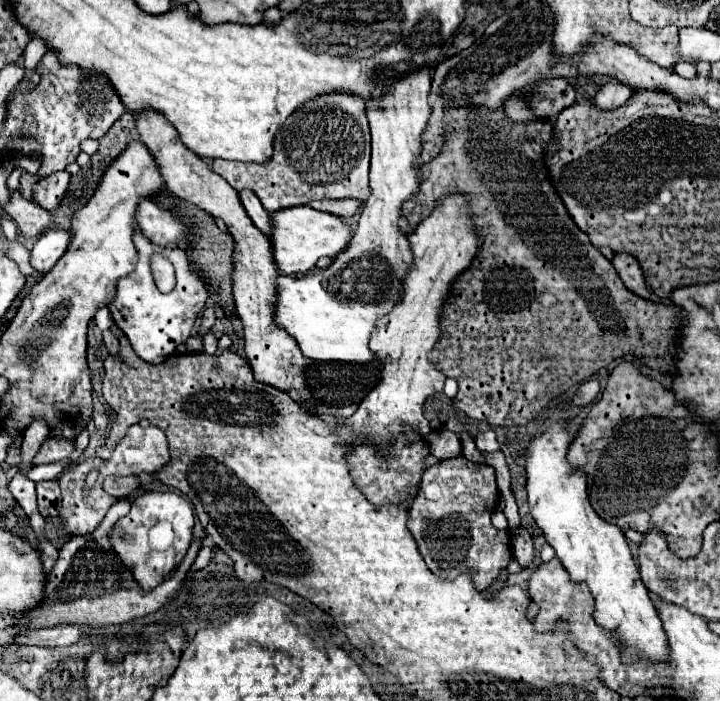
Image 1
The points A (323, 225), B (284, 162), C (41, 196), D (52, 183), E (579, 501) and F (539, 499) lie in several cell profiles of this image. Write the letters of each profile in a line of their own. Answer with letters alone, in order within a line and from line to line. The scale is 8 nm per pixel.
A
B
C D
E F

